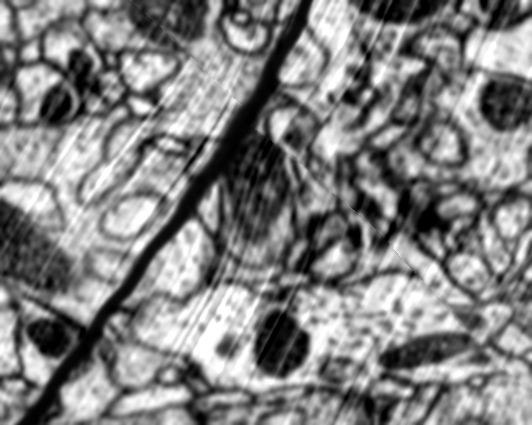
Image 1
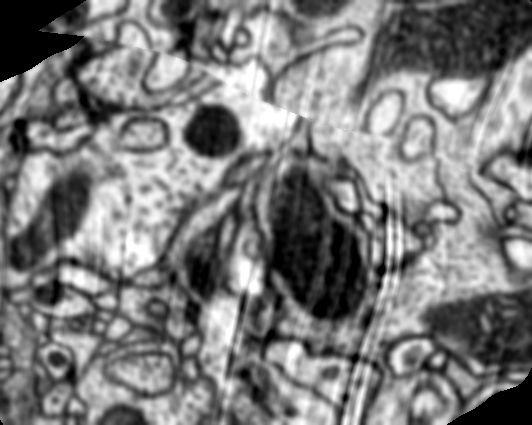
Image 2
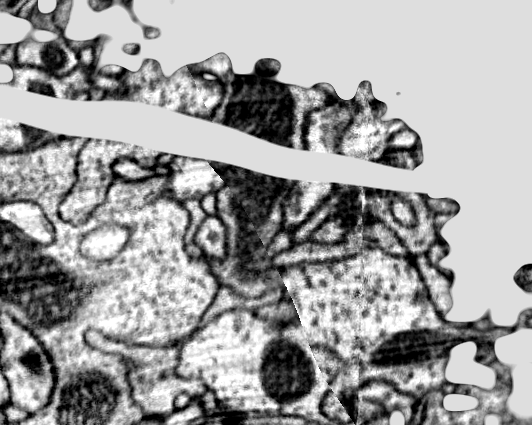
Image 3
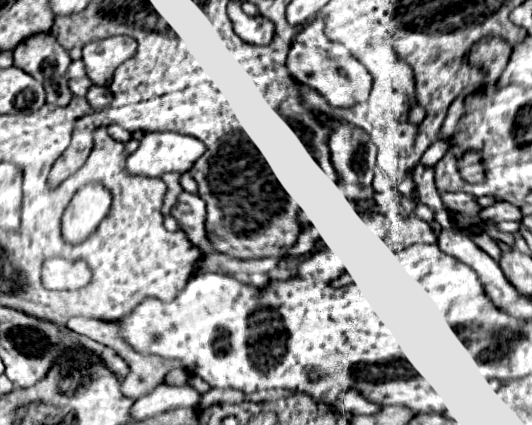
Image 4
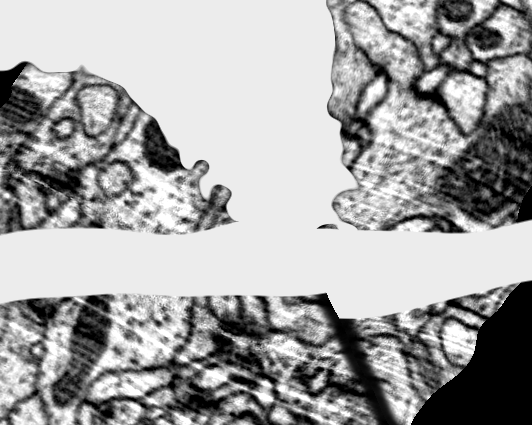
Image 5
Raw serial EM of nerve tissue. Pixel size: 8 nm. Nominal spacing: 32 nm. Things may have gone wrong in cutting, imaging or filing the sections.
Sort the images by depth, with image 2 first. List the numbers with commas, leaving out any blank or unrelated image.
2, 3, 5, 1, 4

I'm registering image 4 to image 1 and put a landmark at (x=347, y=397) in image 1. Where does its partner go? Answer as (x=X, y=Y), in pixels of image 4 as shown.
(x=318, y=403)

